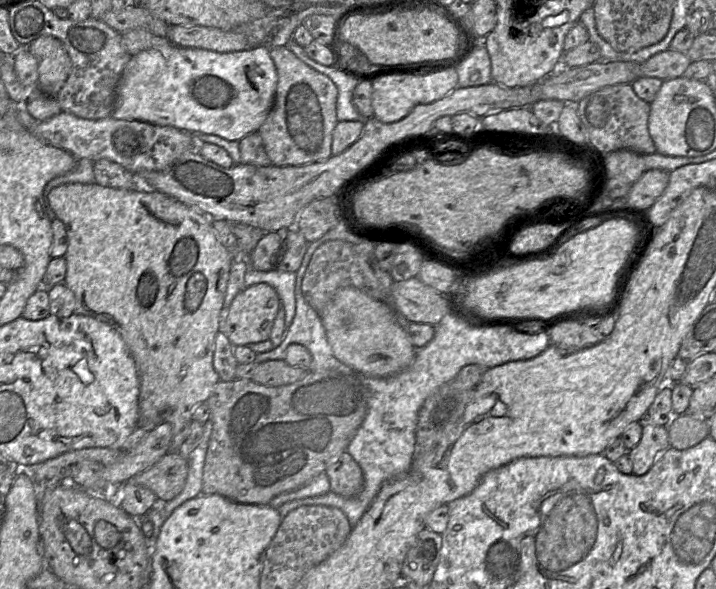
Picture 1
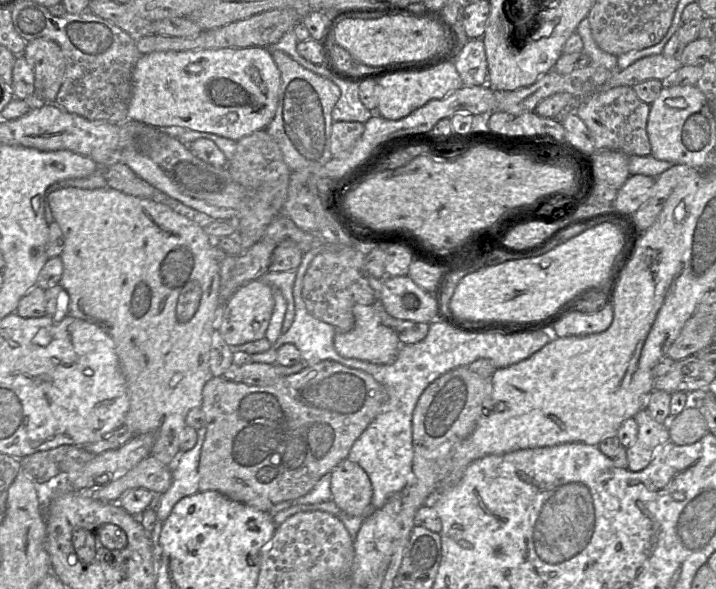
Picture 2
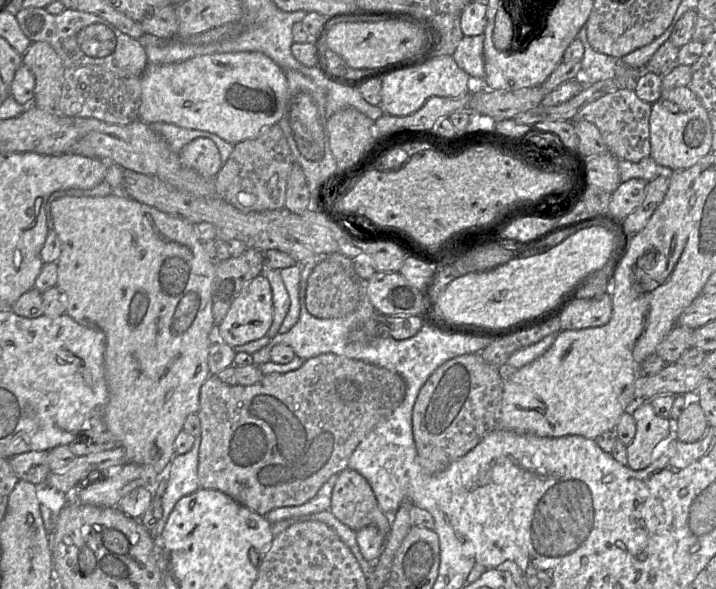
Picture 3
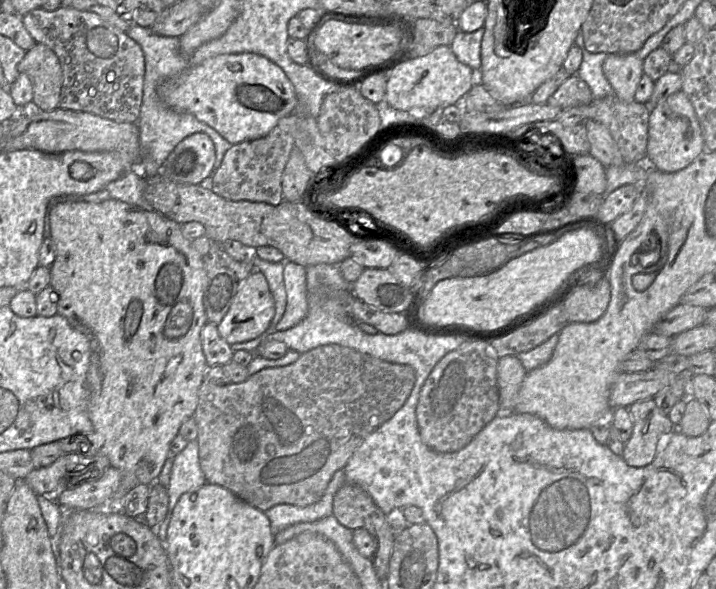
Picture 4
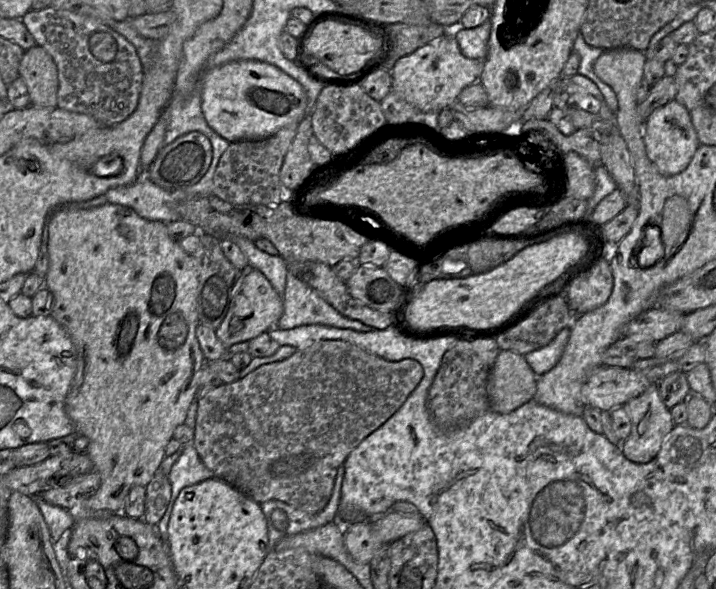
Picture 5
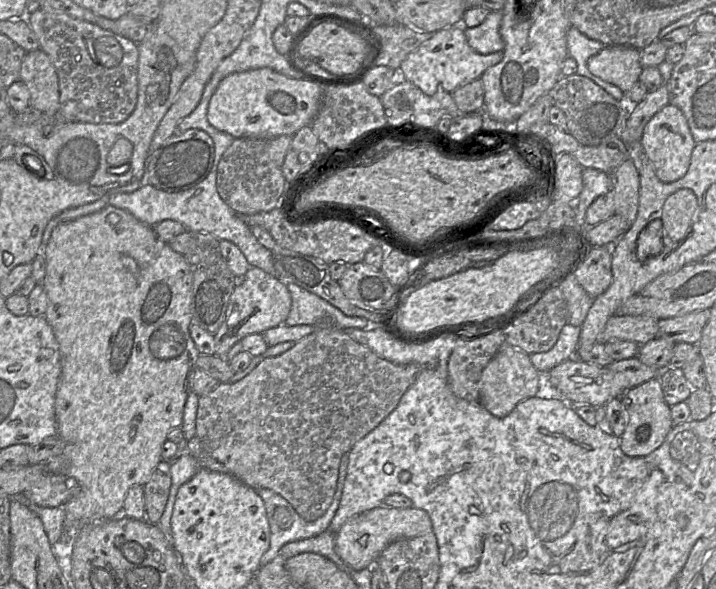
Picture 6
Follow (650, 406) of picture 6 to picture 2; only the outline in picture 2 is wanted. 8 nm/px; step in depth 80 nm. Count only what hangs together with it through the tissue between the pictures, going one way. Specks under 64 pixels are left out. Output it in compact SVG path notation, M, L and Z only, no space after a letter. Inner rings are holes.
M647 409L640 410L633 419L638 425L638 433L635 442L626 449L628 470L640 472L670 438L668 423L657 422Z

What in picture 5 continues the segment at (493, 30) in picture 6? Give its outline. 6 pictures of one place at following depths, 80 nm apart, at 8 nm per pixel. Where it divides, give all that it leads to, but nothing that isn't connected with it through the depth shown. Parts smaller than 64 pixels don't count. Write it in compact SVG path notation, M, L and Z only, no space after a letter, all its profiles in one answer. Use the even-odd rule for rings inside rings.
M490 20L483 24L465 29L460 21L446 28L446 34L453 35L458 43L461 53L471 59L485 59L487 43L491 31ZM459 31L459 32L457 32Z

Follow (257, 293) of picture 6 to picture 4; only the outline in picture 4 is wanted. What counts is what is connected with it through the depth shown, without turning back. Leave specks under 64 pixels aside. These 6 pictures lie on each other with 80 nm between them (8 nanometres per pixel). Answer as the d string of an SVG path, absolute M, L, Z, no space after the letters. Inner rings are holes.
M254 270L238 288L234 300L217 329L219 335L229 344L247 342L264 333L275 314L275 302L266 277Z

